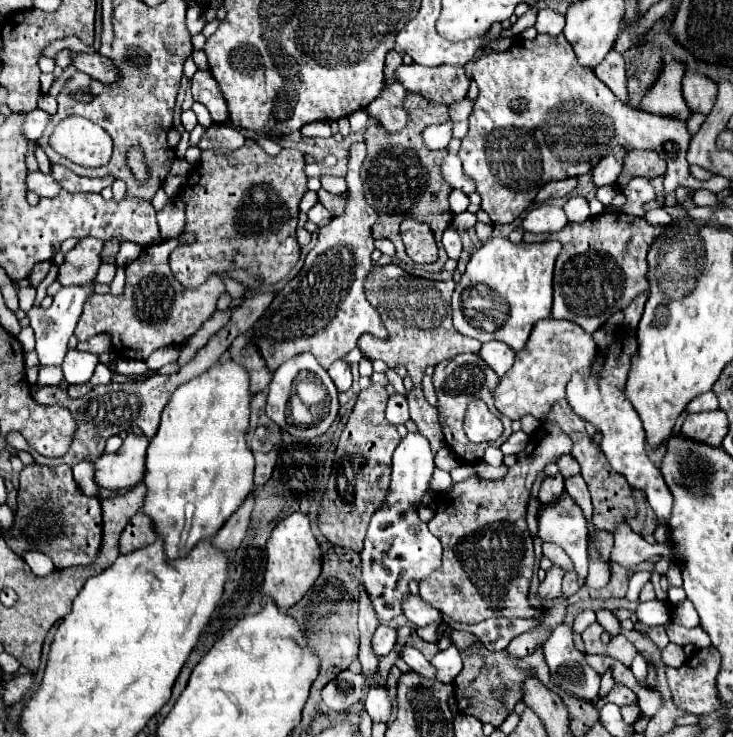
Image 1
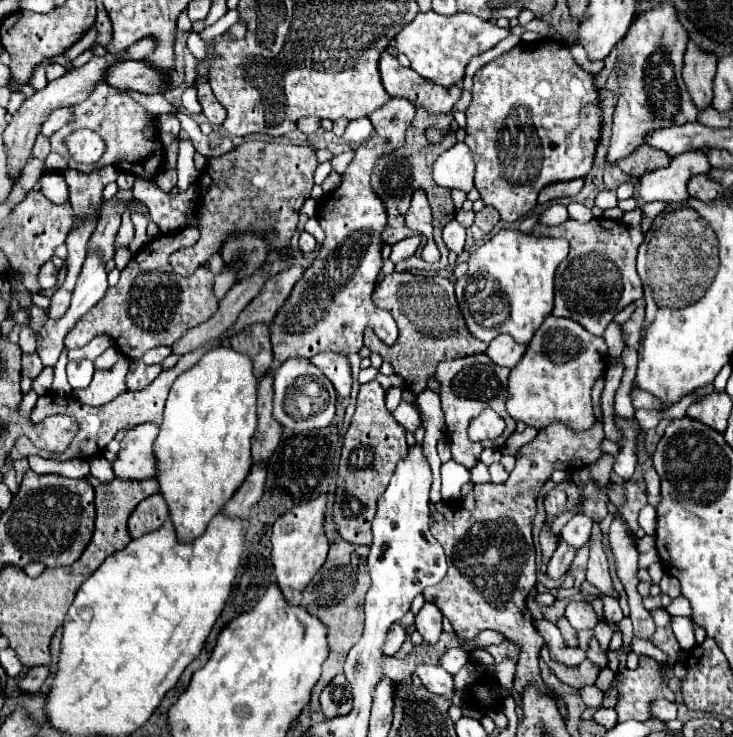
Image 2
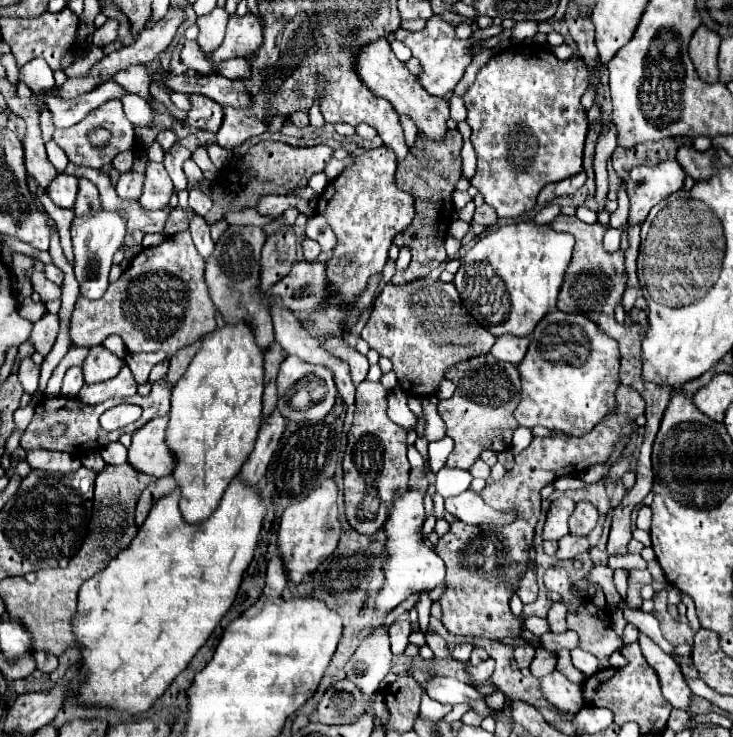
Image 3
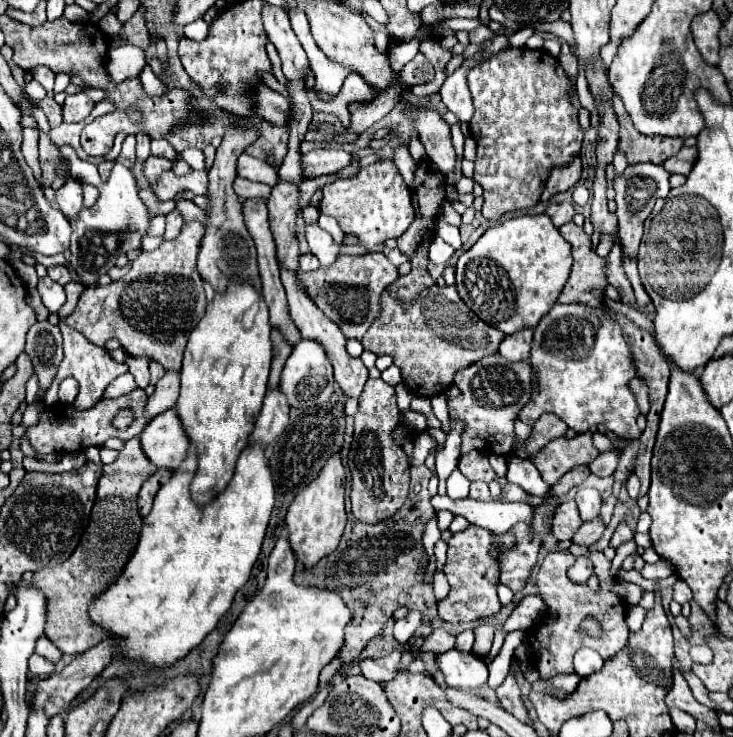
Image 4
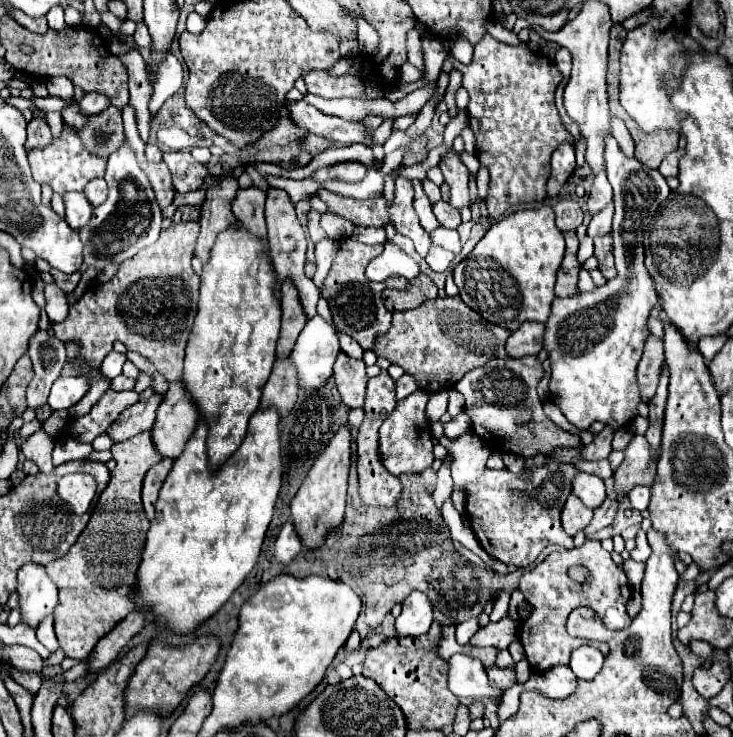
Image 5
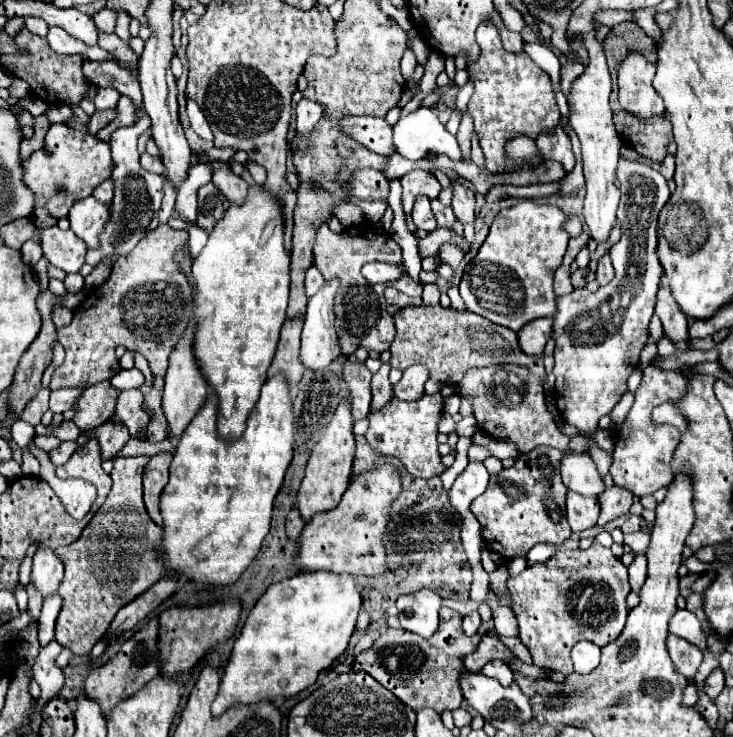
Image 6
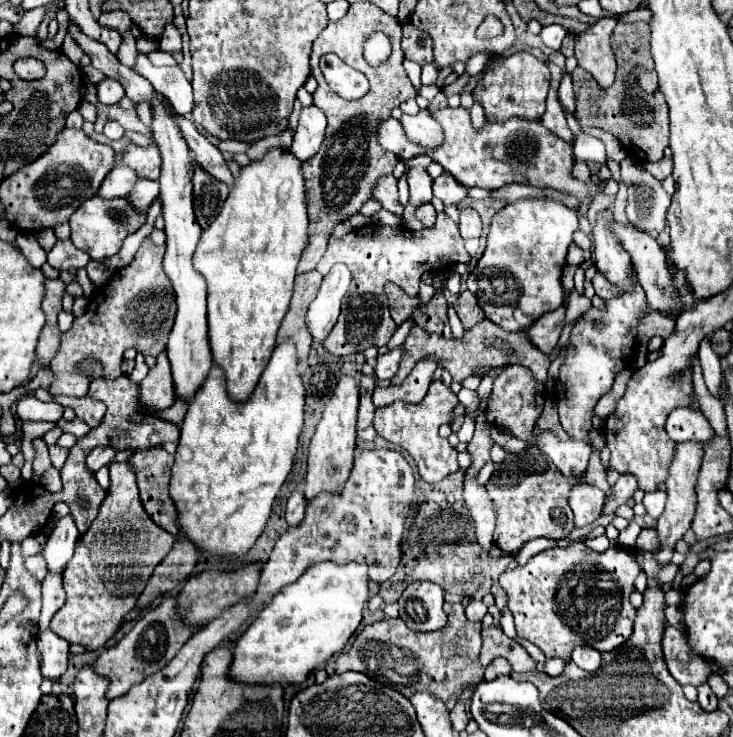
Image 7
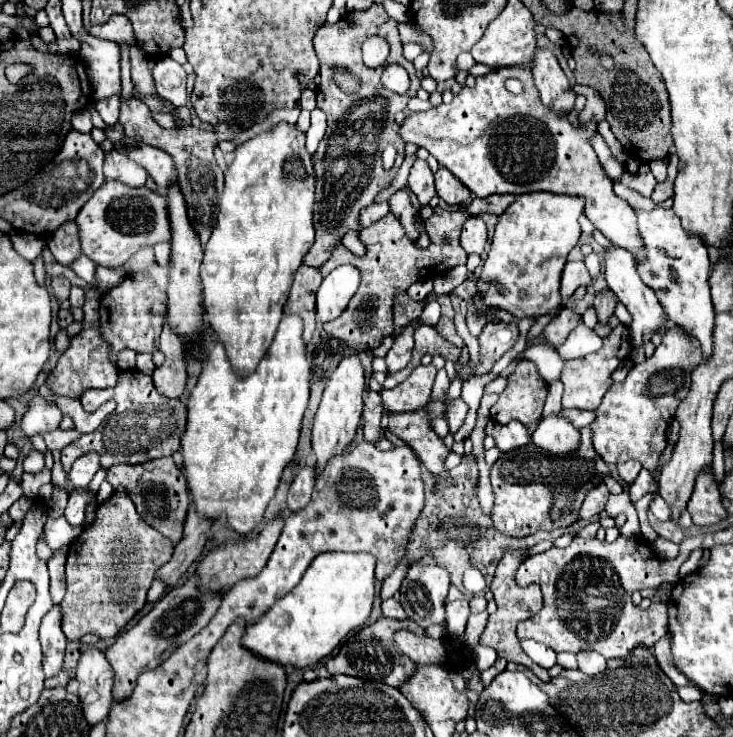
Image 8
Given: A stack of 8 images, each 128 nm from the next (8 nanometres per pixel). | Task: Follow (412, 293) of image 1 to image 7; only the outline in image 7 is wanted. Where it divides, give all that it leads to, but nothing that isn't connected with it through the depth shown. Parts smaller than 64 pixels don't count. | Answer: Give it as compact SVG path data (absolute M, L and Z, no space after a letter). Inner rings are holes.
M482 320L476 326L472 326L470 330L464 330L462 338L444 338L440 334L426 332L420 326L412 326L410 334L404 342L404 348L406 348L406 352L402 356L398 374L392 378L392 384L400 384L410 374L414 364L418 360L426 358L428 354L436 356L440 360L440 367L448 370L456 382L462 382L468 376L472 376L472 370L476 366L504 366L504 364L526 366L536 376L536 380L546 382L546 372L548 372L548 366L550 366L548 356L542 354L538 348L534 348L530 344L530 340L526 338L526 332L506 332L500 326L492 324L490 320Z

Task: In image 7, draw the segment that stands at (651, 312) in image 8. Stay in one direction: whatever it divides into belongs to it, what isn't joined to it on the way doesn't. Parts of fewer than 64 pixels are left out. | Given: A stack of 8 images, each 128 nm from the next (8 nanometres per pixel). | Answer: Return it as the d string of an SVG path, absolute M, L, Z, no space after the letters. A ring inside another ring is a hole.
M606 208L608 216L596 216L596 226L592 230L594 234L594 260L598 272L602 272L610 282L618 284L620 290L630 290L630 256L622 248L620 240L616 240L616 234L612 232L612 220L614 214L610 208Z

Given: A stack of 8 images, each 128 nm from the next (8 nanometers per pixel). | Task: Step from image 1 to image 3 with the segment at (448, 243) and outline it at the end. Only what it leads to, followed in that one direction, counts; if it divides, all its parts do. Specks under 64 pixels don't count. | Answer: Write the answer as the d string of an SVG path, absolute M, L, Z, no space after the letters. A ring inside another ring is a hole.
M454 220L454 222L450 224L450 228L448 228L448 234L452 234L456 240L462 240L462 238L466 236L468 228L470 228L470 224L466 224L466 222L462 222L462 220Z

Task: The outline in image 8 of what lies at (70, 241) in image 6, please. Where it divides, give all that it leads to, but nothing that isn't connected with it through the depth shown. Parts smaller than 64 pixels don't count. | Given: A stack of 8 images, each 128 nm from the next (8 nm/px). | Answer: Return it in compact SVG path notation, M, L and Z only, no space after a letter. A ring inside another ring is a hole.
M80 254L74 262L68 264L68 268L72 268L76 272L76 276L80 276L82 280L86 280L90 286L94 286L94 270L96 270L96 264L92 260L88 260L88 256Z

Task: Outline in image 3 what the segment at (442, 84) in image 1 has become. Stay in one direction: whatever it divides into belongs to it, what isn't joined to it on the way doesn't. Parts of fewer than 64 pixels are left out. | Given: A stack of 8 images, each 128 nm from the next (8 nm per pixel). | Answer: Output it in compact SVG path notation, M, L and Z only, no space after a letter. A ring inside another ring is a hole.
M378 38L376 42L364 46L360 52L358 52L358 62L356 62L356 70L358 70L358 76L362 78L362 82L376 94L376 96L382 96L386 98L398 114L406 114L410 116L418 130L422 130L426 136L434 138L434 140L442 140L448 126L446 126L446 120L450 118L448 116L448 100L446 98L436 98L432 94L428 94L418 78L414 74L408 72L406 64L400 62L394 52L390 50L390 44L386 38Z

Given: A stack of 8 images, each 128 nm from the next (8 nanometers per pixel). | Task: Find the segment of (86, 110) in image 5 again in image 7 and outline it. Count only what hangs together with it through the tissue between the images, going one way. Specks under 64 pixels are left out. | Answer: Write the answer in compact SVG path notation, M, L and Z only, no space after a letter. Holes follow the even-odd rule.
M106 78L98 84L98 98L102 104L116 104L124 98L124 88L120 82Z

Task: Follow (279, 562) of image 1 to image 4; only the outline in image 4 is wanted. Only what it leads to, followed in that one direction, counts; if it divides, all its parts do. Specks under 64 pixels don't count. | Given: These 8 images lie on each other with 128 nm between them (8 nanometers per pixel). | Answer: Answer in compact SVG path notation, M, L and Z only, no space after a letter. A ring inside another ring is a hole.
M332 456L320 476L310 482L294 502L290 504L286 512L286 530L288 530L288 542L296 556L296 560L304 568L312 568L320 558L328 556L338 548L338 542L344 532L346 524L346 512L344 512L344 466L340 462L340 456Z

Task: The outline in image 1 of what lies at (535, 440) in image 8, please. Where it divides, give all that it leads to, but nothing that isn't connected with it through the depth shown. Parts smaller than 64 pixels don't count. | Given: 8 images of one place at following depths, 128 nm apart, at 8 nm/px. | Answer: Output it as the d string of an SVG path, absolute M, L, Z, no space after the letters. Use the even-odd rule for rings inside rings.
M568 494L538 514L538 536L542 542L558 544L572 558L578 584L584 586L588 576L588 524L582 508Z

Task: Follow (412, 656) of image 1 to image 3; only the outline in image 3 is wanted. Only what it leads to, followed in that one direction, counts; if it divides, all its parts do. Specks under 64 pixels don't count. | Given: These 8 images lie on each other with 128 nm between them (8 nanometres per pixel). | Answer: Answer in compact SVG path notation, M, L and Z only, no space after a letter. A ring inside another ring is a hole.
M432 676L426 684L426 694L442 704L460 704L460 702L470 702L472 708L482 714L482 716L488 716L494 718L494 720L500 720L500 714L502 712L490 712L484 704L484 700L480 698L480 694L476 692L474 686L470 684L464 684L456 678L446 678L446 676Z

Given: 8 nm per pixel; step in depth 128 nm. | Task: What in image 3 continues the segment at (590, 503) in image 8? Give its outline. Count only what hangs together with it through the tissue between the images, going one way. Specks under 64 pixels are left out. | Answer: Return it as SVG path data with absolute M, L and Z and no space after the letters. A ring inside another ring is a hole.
M568 496L556 498L548 508L542 538L544 540L554 540L554 542L564 538L568 534L568 518L570 518L572 510L574 510L574 502Z

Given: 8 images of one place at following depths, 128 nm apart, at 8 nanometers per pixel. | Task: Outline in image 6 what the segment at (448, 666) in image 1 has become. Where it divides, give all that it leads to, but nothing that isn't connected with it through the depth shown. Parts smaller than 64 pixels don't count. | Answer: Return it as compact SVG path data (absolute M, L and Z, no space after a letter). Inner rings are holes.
M472 612L462 620L462 630L466 636L474 636L478 632L478 628L480 628L480 614L478 612Z

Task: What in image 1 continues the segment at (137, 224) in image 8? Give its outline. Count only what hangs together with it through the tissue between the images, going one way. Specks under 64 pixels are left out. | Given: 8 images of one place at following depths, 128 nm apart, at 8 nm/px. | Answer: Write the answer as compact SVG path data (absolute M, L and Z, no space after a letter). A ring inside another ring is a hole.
M28 172L26 188L28 192L38 194L40 198L52 198L60 192L60 184L50 174L42 174L42 172Z

